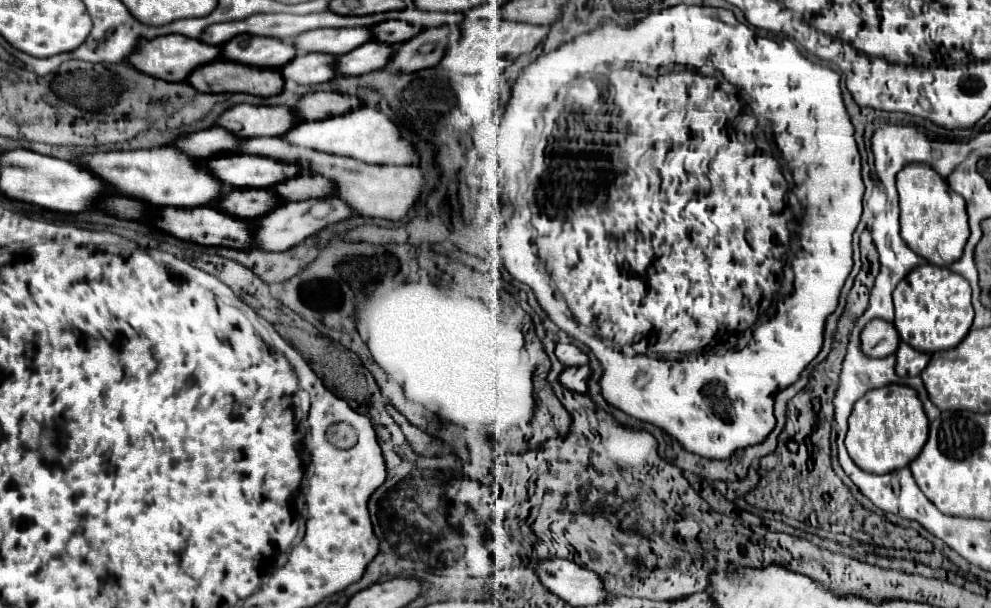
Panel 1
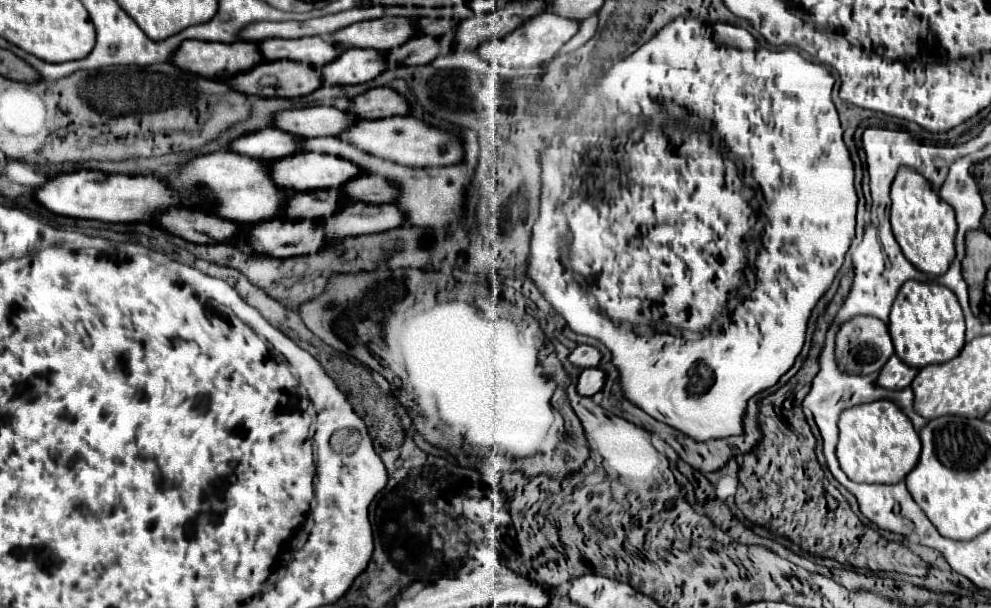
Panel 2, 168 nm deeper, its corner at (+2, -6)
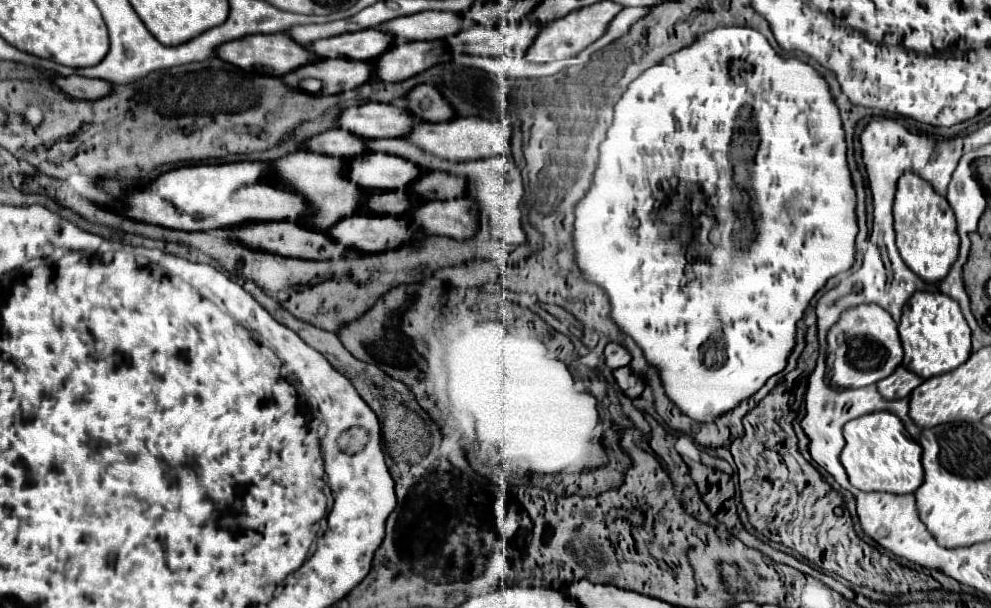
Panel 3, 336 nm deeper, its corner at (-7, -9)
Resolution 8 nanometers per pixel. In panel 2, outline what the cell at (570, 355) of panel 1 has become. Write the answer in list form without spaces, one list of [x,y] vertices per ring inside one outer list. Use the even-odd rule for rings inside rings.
[[[578,346],[570,354],[570,362],[580,368],[594,368],[600,364],[600,360],[602,360],[602,354],[594,346]]]

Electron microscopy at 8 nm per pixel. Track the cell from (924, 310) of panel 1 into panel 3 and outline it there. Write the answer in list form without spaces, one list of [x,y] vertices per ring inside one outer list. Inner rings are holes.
[[[917,291],[909,297],[903,307],[903,317],[899,321],[899,337],[903,343],[905,359],[903,365],[923,379],[949,373],[963,365],[971,355],[971,331],[957,305],[945,293]]]

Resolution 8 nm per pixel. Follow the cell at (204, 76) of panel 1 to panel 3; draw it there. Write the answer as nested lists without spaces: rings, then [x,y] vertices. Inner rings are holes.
[[[323,59],[317,63],[303,65],[293,73],[281,77],[285,85],[295,87],[297,79],[313,77],[323,83],[323,95],[337,95],[349,89],[359,87],[361,83],[371,79],[373,65],[369,61],[349,61],[349,59]]]

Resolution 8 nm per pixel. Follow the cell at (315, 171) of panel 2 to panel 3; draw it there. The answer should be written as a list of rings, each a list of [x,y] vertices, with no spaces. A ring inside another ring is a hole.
[[[361,153],[347,161],[349,181],[357,181],[357,185],[367,191],[405,189],[423,173],[417,165],[385,153]]]

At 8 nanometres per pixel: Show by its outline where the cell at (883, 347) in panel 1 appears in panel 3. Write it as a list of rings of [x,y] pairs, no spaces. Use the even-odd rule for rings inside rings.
[[[859,305],[841,315],[829,331],[827,367],[831,383],[837,387],[857,389],[889,377],[903,361],[903,349],[897,333],[897,323],[879,305]]]

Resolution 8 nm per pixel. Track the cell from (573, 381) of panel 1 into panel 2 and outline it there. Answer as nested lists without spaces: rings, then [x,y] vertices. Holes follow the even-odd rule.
[[[584,368],[578,380],[578,392],[582,396],[594,396],[598,392],[604,390],[604,382],[606,382],[606,374],[600,368]]]

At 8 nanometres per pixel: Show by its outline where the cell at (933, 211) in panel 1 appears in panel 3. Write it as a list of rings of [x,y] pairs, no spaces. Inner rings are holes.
[[[903,173],[897,181],[897,193],[893,203],[897,249],[907,263],[907,267],[927,283],[941,281],[953,261],[957,259],[959,237],[957,237],[957,219],[947,199],[937,195],[929,181],[921,179],[915,173]]]

